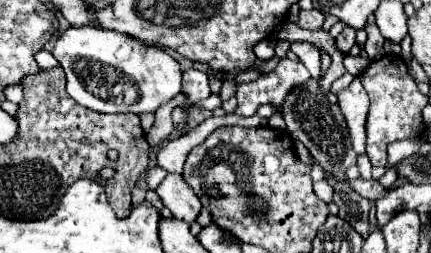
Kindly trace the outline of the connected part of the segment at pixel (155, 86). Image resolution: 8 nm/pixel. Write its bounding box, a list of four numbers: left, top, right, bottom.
[52,27,182,113]

